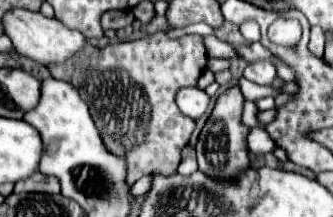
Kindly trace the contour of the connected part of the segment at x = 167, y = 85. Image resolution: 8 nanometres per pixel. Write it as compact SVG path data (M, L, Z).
M157 32L141 40L109 44L105 48L95 48L87 42L85 50L73 54L73 58L49 64L47 68L53 78L71 82L81 94L97 130L101 130L105 148L125 158L125 180L133 186L153 170L161 174L173 174L177 170L181 150L195 130L195 120L181 114L175 104L175 94L183 86L195 86L205 64L207 54L201 36L171 40L165 32Z

